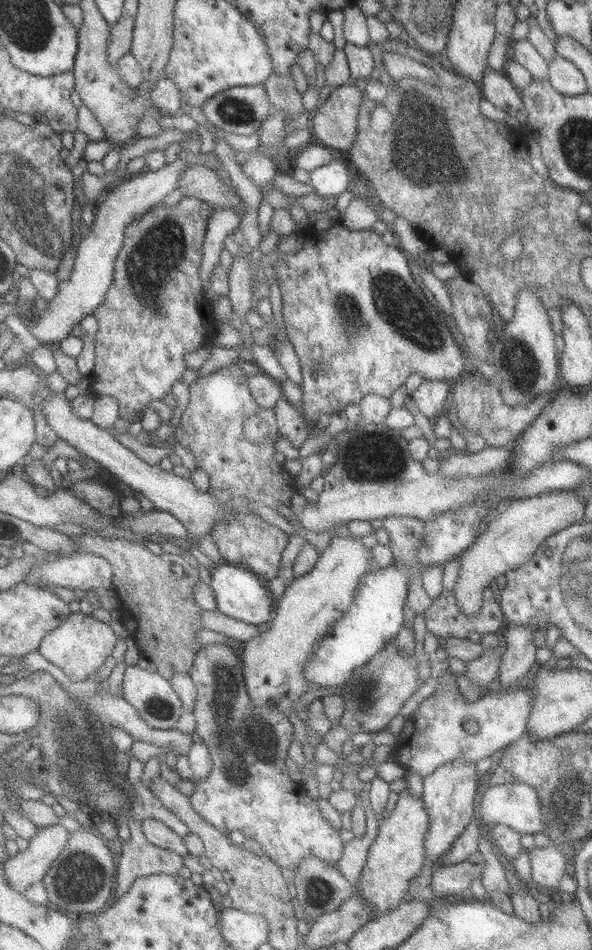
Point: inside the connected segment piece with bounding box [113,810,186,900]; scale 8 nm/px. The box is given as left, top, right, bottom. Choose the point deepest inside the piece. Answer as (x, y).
(140, 858)

